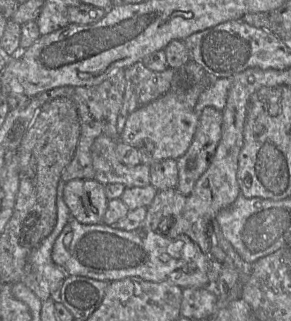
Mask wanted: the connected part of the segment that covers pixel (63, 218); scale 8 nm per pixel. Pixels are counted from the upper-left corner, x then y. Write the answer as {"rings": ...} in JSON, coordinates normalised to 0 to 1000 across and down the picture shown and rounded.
{"rings":[[[223,567],[196,579],[196,692],[165,738],[117,776],[93,810],[69,879],[89,888],[148,941],[199,931],[203,900],[216,872],[234,860],[223,844],[179,810],[182,763],[244,682],[237,648],[220,629]]]}

